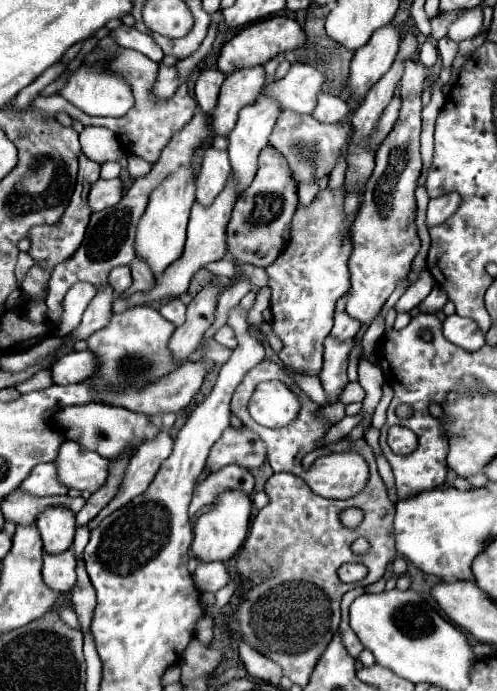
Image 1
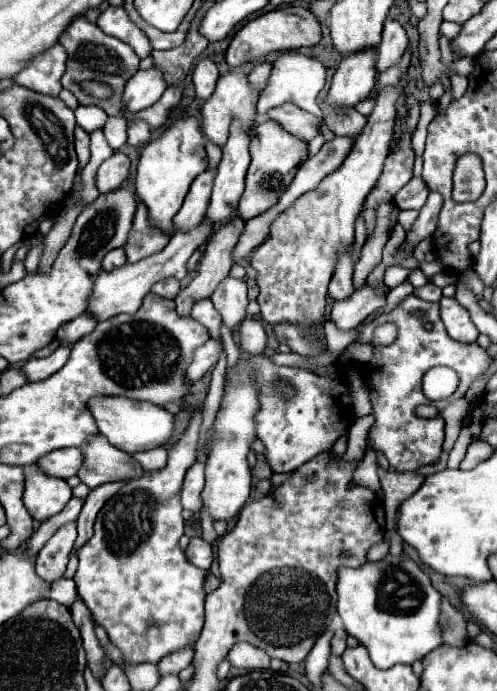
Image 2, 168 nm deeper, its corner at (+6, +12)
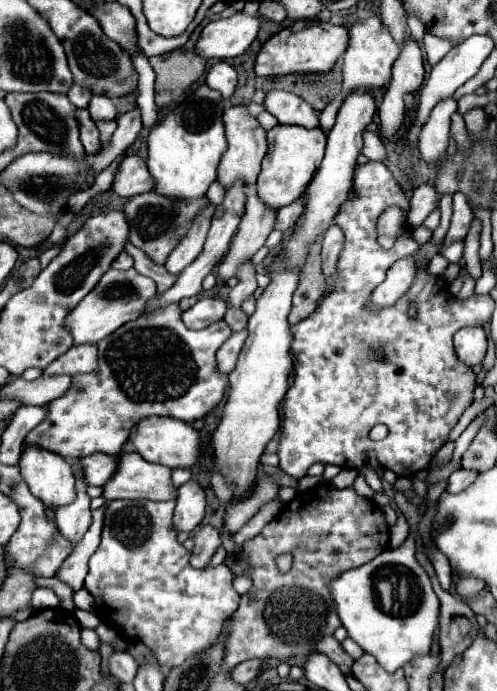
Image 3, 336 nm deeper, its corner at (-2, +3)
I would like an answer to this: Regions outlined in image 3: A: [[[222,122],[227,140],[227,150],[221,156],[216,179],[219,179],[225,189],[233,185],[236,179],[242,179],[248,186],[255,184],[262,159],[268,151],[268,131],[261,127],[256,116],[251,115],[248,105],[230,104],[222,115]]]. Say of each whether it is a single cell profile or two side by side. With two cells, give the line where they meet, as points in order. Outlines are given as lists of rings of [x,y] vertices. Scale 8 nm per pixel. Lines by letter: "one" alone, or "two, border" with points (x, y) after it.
A: one

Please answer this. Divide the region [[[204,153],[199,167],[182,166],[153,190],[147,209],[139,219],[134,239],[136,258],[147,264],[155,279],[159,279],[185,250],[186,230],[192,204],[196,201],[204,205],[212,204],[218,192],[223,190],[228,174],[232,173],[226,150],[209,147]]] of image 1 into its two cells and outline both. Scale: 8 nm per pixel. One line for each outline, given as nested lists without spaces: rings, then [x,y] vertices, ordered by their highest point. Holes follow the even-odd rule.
[[[209,147],[204,153],[200,166],[195,170],[195,199],[200,204],[208,205],[223,190],[232,169],[226,150]]]
[[[185,165],[155,188],[145,213],[139,219],[134,239],[136,258],[147,264],[155,279],[163,275],[185,250],[186,230],[192,204],[196,202],[195,166]]]

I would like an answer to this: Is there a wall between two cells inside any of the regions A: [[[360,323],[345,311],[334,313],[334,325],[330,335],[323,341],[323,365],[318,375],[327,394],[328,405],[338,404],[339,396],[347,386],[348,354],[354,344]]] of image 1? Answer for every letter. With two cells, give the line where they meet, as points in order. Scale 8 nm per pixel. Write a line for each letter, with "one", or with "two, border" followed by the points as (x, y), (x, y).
A: two, border (329, 335), (341, 342), (353, 339)

